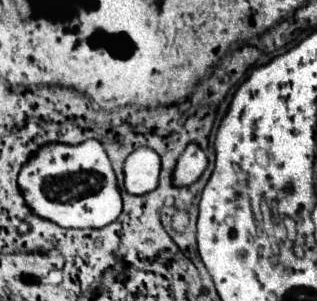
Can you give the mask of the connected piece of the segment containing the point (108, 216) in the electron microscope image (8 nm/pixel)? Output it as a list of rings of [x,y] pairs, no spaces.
[[[88,140],[76,146],[44,144],[18,174],[18,188],[32,214],[64,228],[102,228],[122,212],[122,198],[114,170],[100,142]]]

